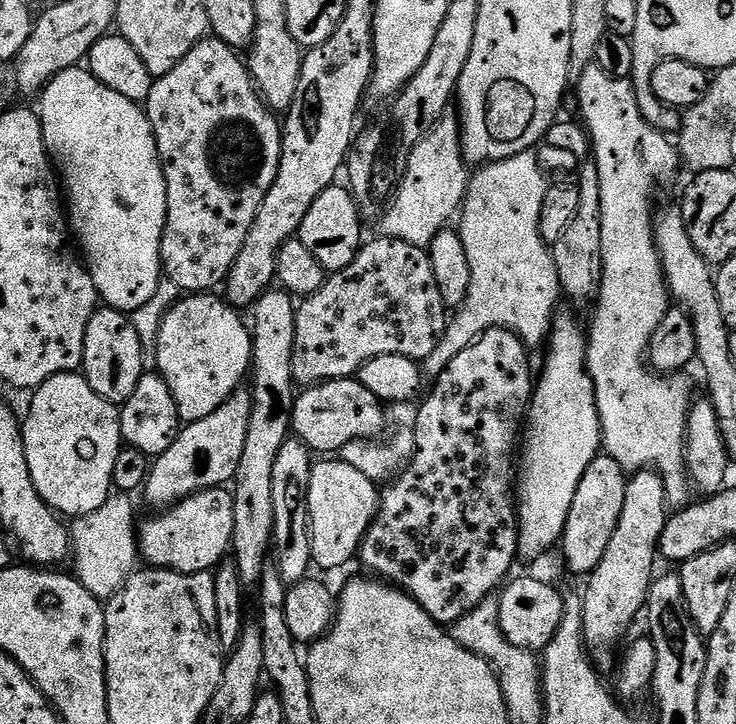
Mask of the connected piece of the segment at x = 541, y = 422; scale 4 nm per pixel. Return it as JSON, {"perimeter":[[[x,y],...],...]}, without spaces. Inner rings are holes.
{"perimeter":[[[557,315],[548,334],[546,348],[548,357],[544,369],[538,372],[532,390],[532,399],[526,413],[526,423],[522,428],[522,447],[518,452],[518,475],[514,480],[516,498],[516,551],[519,559],[536,560],[544,556],[552,547],[559,545],[564,538],[566,518],[570,518],[570,502],[578,494],[578,482],[586,474],[590,462],[602,452],[600,415],[596,405],[596,391],[588,373],[588,337],[586,328],[572,316]]]}

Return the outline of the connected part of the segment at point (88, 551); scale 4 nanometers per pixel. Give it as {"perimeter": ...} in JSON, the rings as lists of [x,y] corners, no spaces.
{"perimeter":[[[113,491],[98,510],[75,517],[70,524],[71,571],[80,584],[101,602],[118,594],[120,587],[138,568],[138,519],[132,500],[129,493]]]}

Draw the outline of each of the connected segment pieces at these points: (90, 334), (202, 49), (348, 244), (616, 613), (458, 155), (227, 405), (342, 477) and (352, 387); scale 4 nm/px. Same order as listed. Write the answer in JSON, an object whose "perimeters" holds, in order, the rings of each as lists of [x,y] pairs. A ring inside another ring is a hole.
{"perimeters":[[[[101,307],[90,318],[84,339],[82,375],[90,382],[90,390],[114,405],[122,406],[134,394],[134,389],[144,376],[142,368],[142,342],[131,319],[117,308]]],[[[215,38],[200,40],[170,74],[153,79],[146,111],[154,130],[160,165],[164,167],[168,199],[160,267],[181,293],[211,293],[227,281],[238,250],[242,250],[242,242],[250,234],[258,206],[262,206],[262,198],[274,186],[280,165],[281,121],[261,100],[241,53]]],[[[337,182],[322,190],[318,198],[314,198],[314,206],[310,206],[306,218],[302,218],[298,239],[302,246],[306,246],[306,250],[310,250],[310,254],[314,254],[325,273],[341,272],[350,266],[350,262],[354,262],[362,247],[360,224],[362,217],[356,199],[343,183]]],[[[634,472],[628,476],[626,498],[622,502],[622,518],[618,518],[618,526],[614,526],[614,535],[606,546],[606,554],[602,554],[602,562],[598,562],[596,569],[587,577],[588,589],[582,592],[584,606],[584,643],[588,655],[595,667],[601,673],[611,673],[618,664],[618,649],[620,639],[628,632],[628,627],[636,620],[636,615],[645,611],[648,602],[648,591],[654,579],[652,567],[658,564],[658,545],[662,538],[662,530],[666,526],[670,515],[670,505],[664,477],[656,472]]],[[[444,112],[440,121],[414,146],[396,195],[379,217],[380,236],[427,249],[436,235],[449,227],[448,219],[452,215],[453,219],[461,211],[464,196],[468,193],[470,165],[464,158],[462,120],[454,112]]],[[[241,386],[229,400],[218,406],[218,410],[214,410],[214,414],[181,427],[170,450],[155,457],[148,482],[142,489],[142,496],[156,507],[153,509],[167,510],[196,492],[205,492],[208,488],[219,488],[235,481],[238,462],[242,462],[242,450],[246,446],[246,434],[250,430],[251,405],[251,391]]],[[[320,458],[312,465],[308,487],[308,525],[312,531],[312,562],[320,568],[340,568],[357,559],[360,543],[380,509],[378,485],[339,458]]],[[[356,378],[314,384],[305,387],[296,397],[295,435],[316,454],[339,453],[341,448],[355,440],[375,441],[385,435],[384,420],[386,424],[385,405]]]]}

